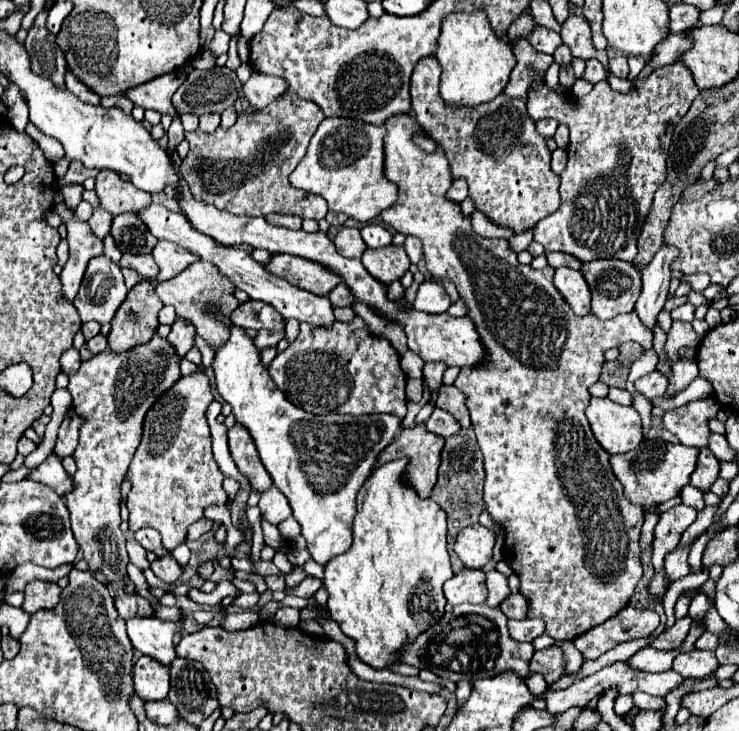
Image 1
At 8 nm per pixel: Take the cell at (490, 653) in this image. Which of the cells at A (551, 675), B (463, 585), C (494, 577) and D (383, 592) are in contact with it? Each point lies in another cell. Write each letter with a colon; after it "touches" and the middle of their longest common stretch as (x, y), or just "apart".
A: touches (530, 662)
B: touches (470, 603)
C: touches (490, 606)
D: touches (416, 636)

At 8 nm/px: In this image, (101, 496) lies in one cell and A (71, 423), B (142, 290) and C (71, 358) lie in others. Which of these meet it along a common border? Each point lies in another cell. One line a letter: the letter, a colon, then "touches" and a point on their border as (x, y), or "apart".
A: touches (80, 428)
B: touches (132, 348)
C: touches (76, 370)

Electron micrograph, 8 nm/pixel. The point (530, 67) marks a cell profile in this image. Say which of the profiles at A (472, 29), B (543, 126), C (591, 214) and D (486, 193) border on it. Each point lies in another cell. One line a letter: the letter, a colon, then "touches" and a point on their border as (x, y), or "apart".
A: touches (513, 67)
B: apart
C: touches (531, 89)
D: touches (514, 98)

